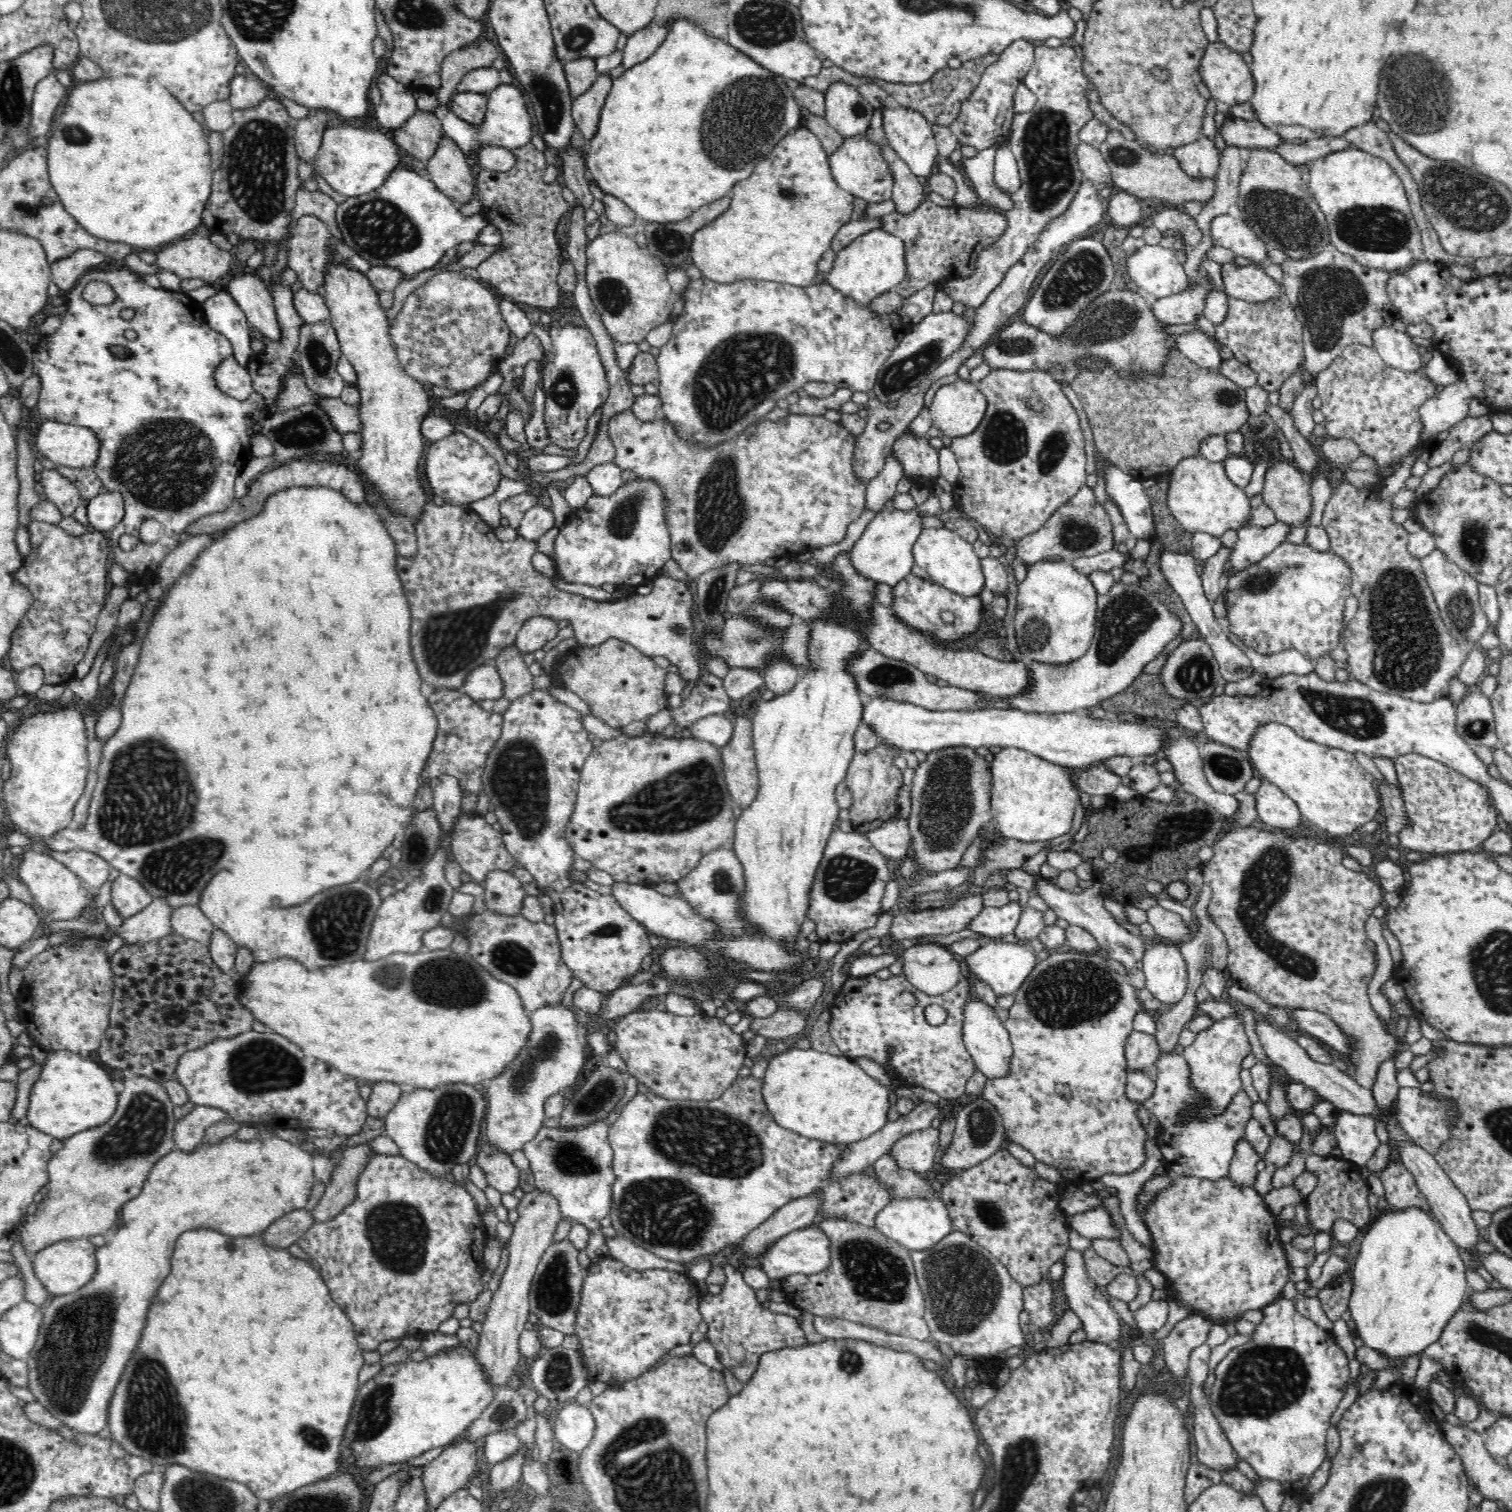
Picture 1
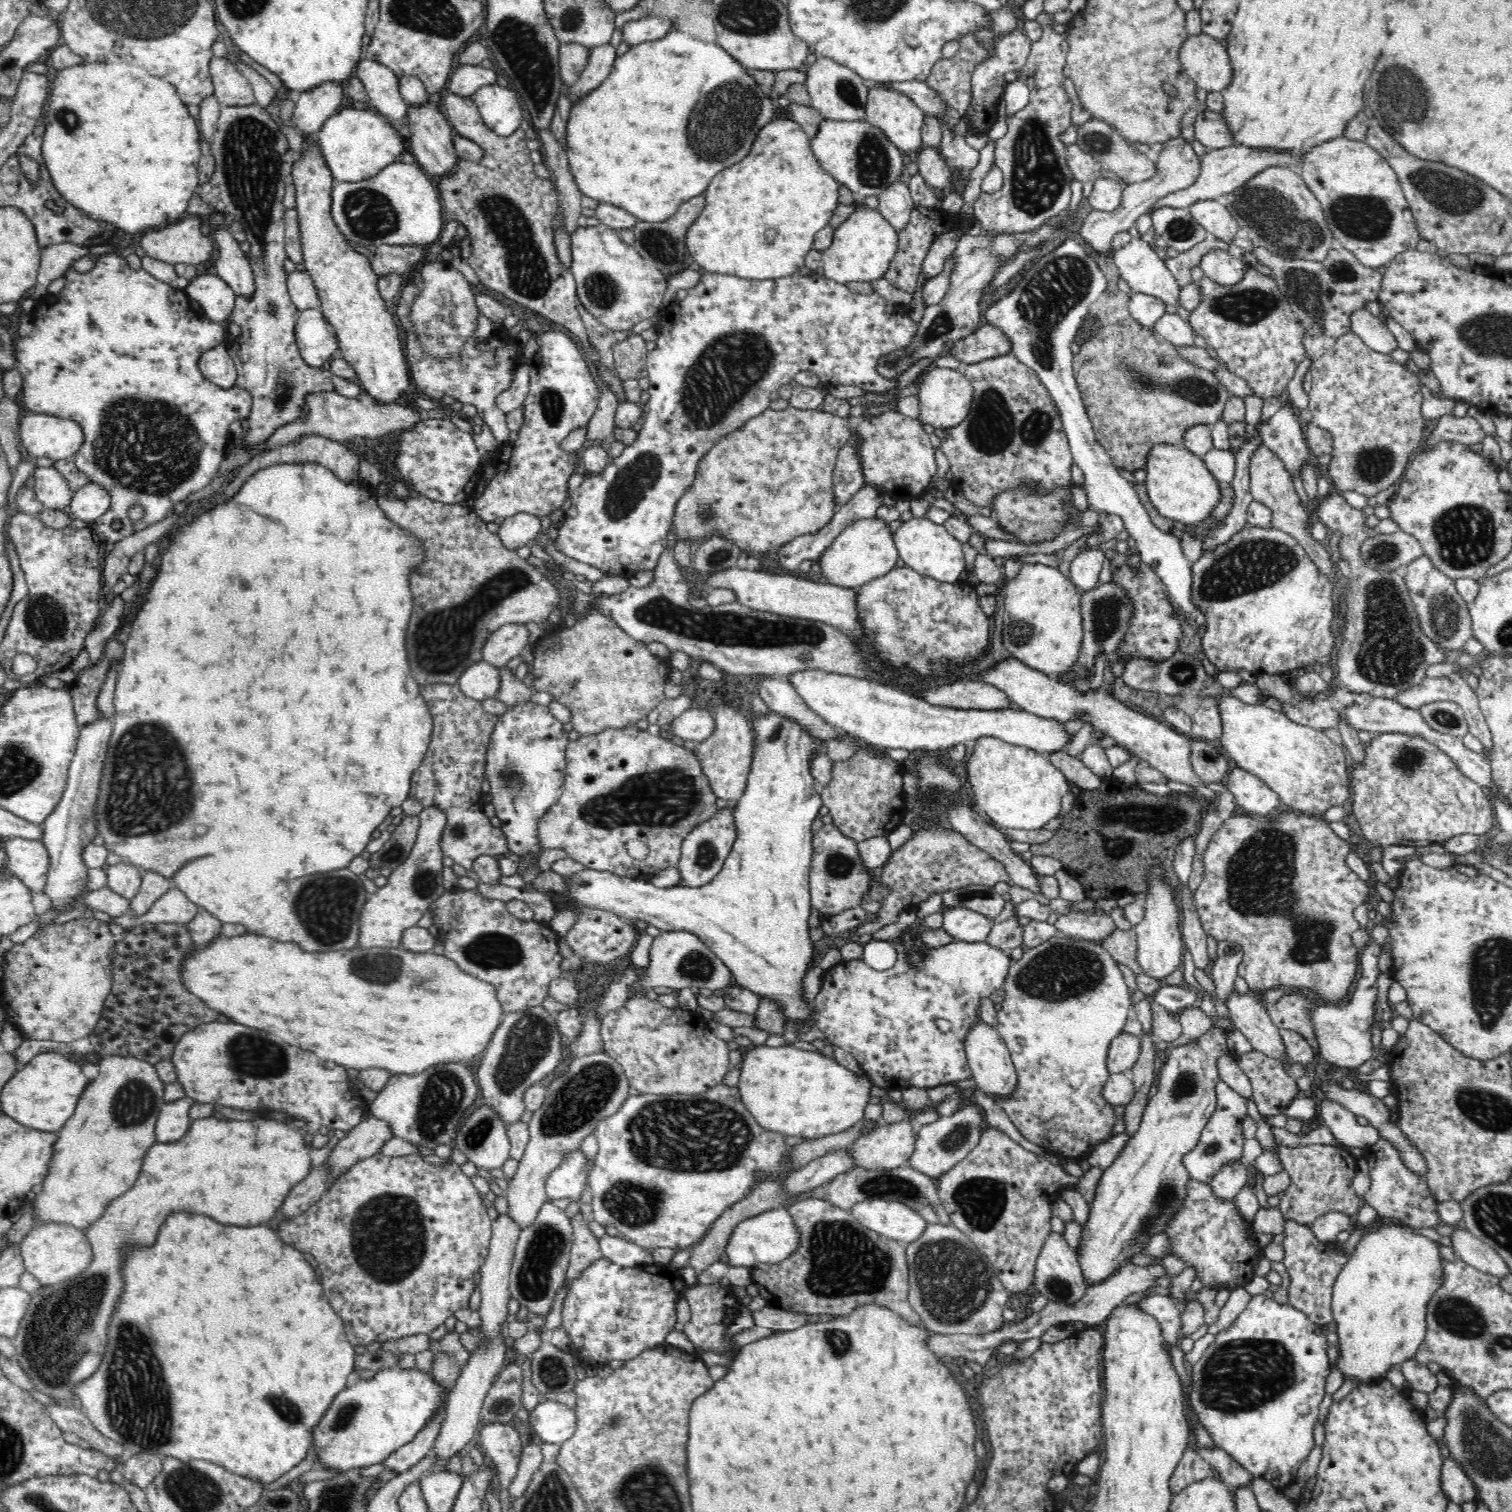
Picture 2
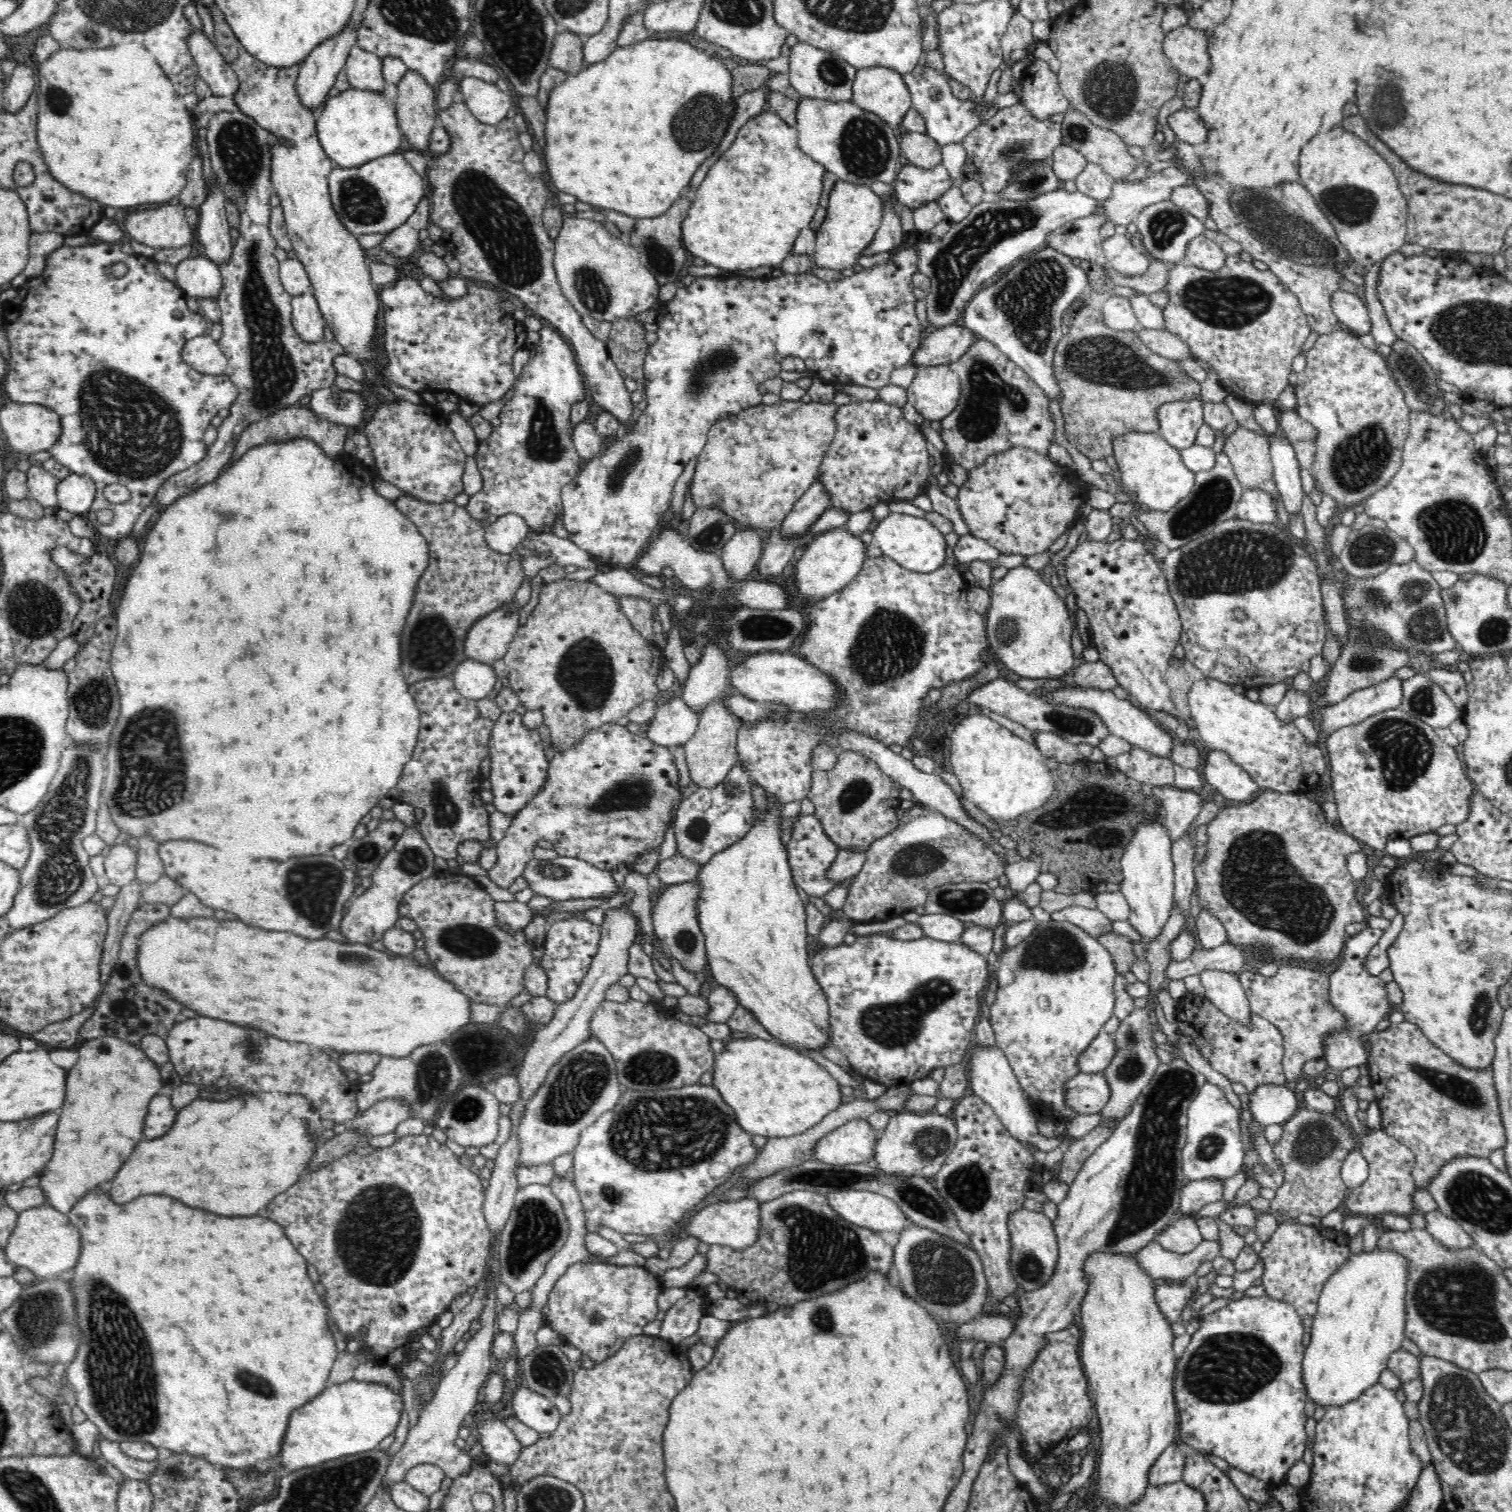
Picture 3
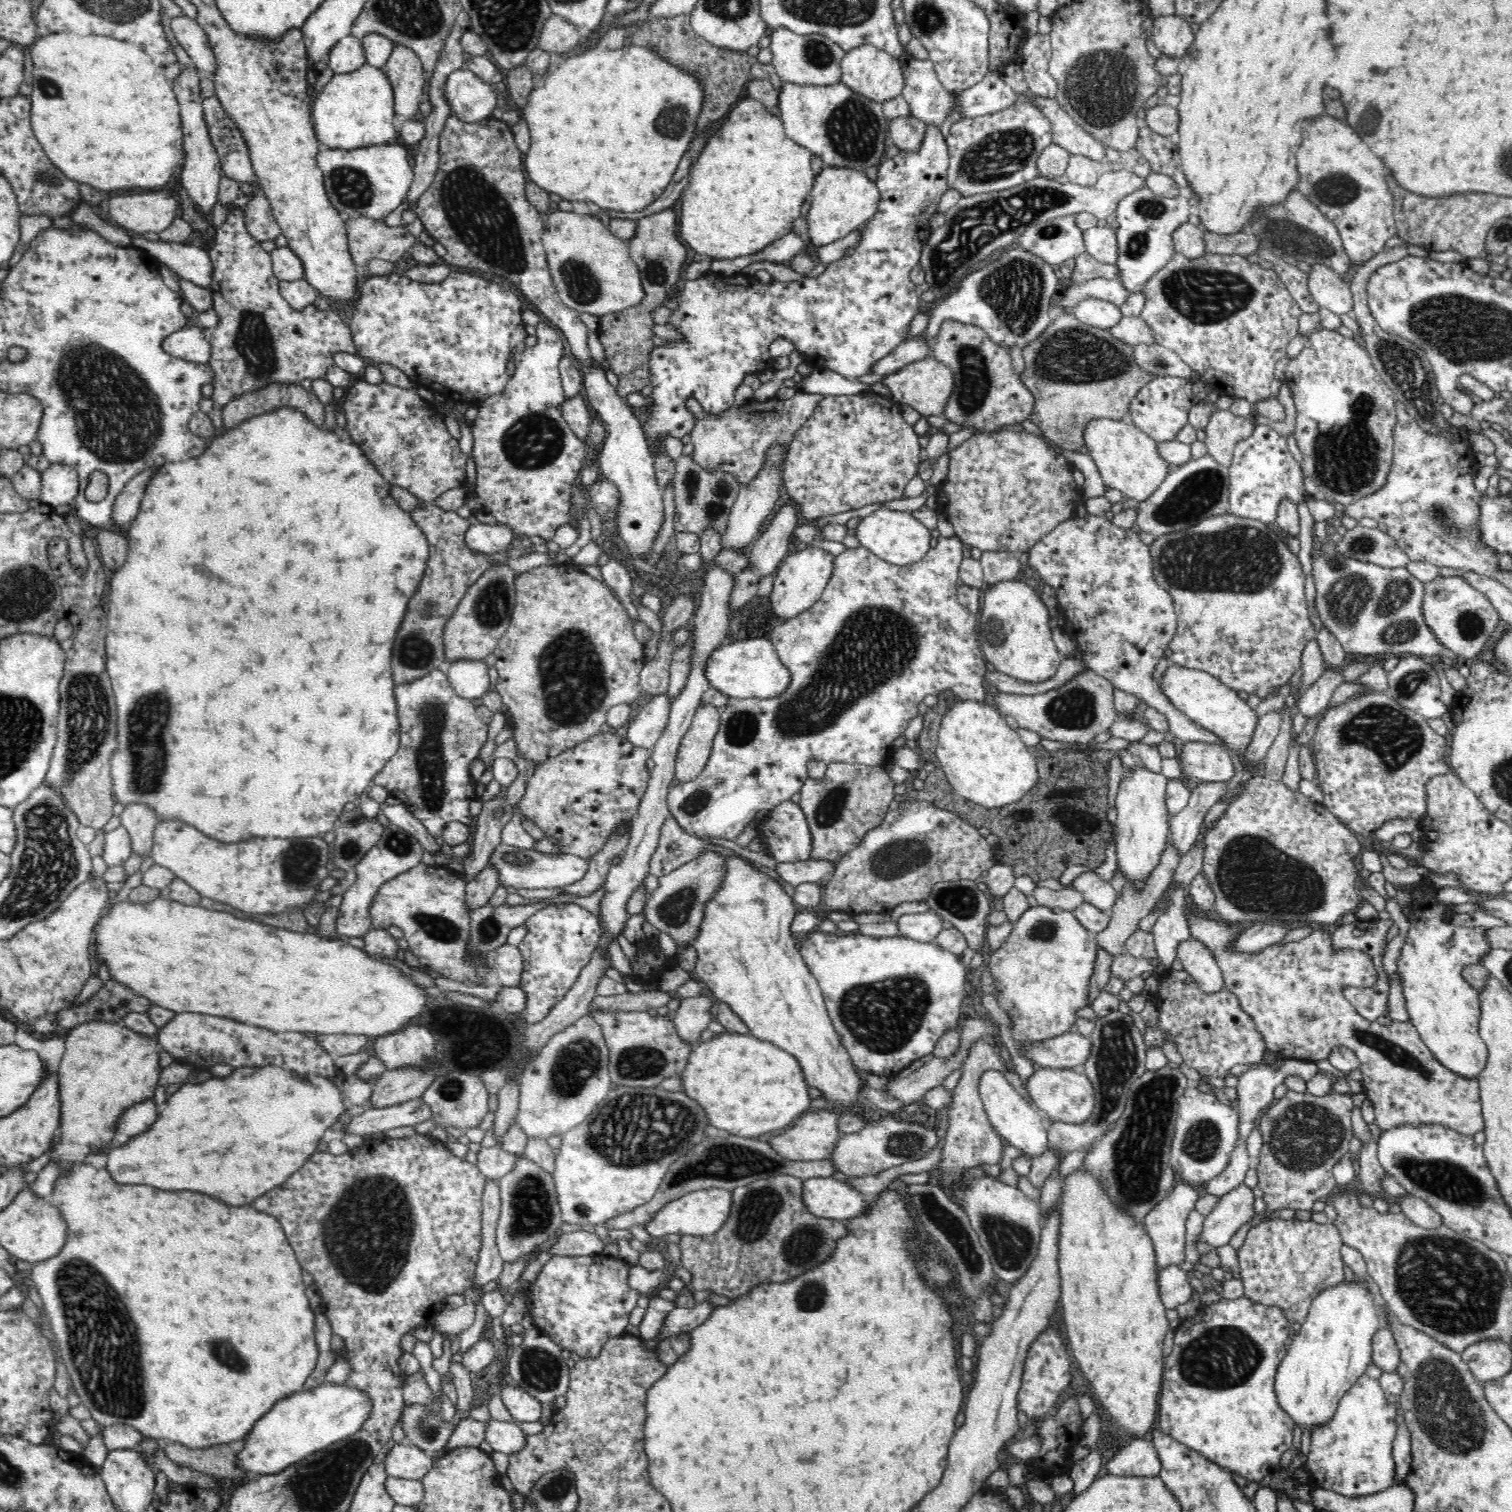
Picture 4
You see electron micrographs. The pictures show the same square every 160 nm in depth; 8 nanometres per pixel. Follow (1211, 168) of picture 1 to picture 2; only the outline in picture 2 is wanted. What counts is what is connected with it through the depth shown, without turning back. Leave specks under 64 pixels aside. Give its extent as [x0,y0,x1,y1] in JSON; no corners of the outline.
[1079,137,1200,254]

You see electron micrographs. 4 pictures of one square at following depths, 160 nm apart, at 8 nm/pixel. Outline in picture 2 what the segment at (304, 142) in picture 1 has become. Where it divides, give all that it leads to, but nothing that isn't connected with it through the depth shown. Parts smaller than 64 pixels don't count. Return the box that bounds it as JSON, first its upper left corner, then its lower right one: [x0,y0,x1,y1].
[291,81,343,135]

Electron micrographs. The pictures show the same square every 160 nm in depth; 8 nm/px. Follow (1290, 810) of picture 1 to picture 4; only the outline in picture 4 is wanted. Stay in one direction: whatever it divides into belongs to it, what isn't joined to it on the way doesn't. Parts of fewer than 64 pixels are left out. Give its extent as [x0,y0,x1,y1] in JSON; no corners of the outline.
[1178,741,1236,782]

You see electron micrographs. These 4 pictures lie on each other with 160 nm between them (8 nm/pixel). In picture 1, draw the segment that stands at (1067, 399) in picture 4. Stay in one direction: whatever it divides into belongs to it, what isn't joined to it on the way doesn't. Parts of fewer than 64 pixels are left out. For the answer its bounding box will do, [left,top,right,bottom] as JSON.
[1071,348,1250,481]

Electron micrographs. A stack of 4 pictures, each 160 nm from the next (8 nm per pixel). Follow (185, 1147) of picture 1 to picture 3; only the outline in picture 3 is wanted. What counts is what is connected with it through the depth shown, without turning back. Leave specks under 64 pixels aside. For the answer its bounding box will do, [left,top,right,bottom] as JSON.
[142,1092,177,1139]

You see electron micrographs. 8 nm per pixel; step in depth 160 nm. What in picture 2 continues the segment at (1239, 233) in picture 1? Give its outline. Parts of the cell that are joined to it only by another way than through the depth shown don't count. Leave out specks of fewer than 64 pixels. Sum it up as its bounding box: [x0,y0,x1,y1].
[1187,200,1241,245]

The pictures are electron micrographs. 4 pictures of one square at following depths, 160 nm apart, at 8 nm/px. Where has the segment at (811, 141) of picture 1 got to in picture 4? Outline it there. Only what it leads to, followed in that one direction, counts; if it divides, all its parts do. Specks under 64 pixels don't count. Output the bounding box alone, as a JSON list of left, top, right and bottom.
[680,99,814,260]

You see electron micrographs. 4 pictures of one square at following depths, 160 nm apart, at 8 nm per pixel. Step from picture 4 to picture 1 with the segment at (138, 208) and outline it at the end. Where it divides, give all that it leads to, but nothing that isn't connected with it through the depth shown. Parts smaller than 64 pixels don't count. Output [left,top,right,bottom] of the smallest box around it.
[156,223,236,285]

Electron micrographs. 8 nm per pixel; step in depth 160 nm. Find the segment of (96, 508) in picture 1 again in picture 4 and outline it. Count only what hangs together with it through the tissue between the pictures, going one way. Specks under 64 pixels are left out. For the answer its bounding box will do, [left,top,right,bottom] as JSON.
[40,463,82,507]

